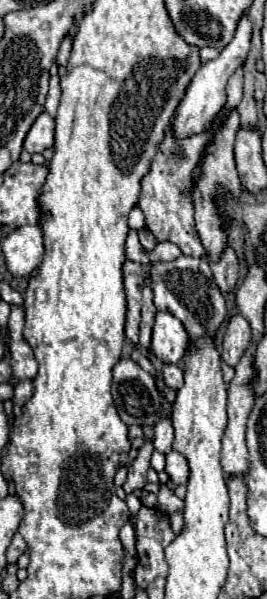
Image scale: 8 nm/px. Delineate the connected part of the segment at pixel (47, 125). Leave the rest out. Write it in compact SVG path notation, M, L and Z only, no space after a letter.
M43 111L31 125L23 141L23 149L29 153L43 153L47 147L53 147L53 133L55 133L55 119L47 111Z

